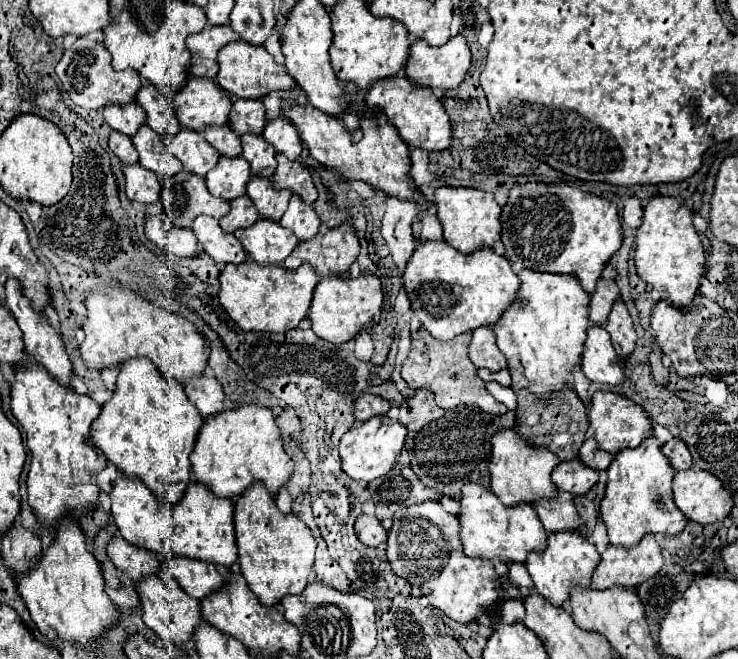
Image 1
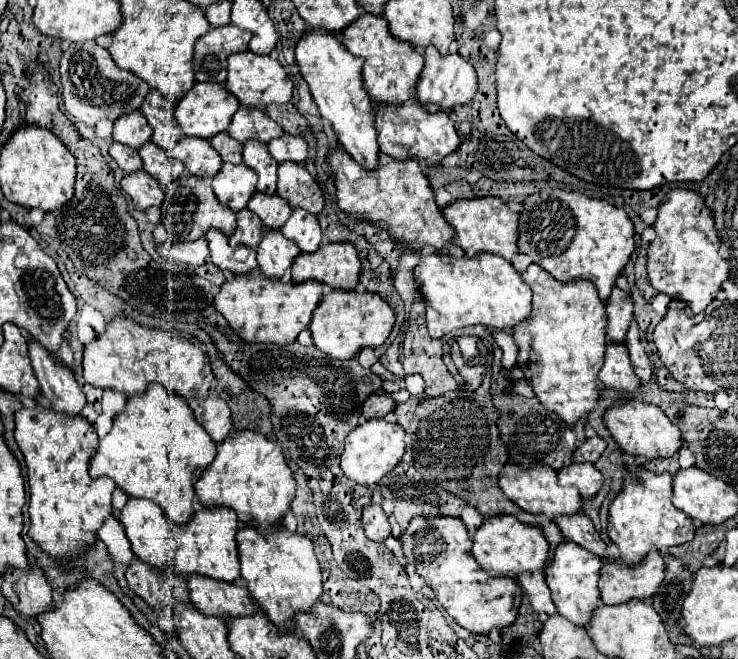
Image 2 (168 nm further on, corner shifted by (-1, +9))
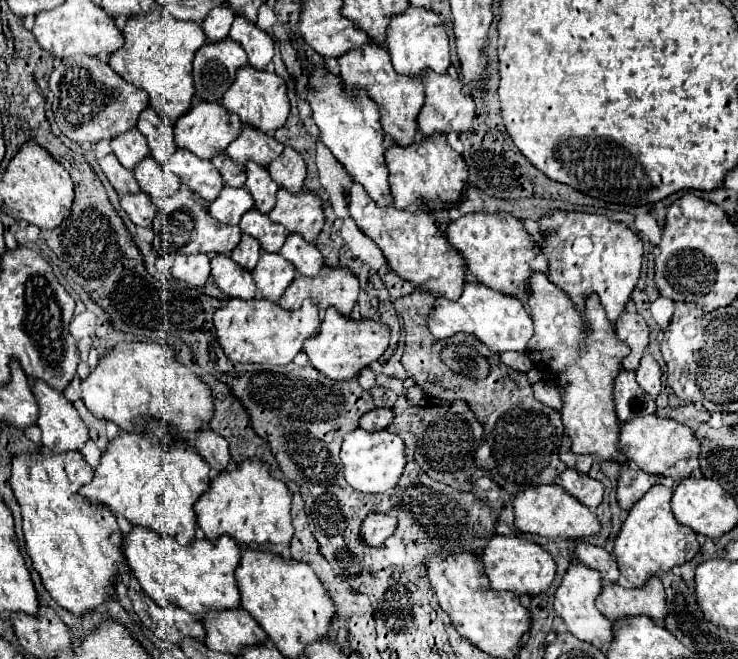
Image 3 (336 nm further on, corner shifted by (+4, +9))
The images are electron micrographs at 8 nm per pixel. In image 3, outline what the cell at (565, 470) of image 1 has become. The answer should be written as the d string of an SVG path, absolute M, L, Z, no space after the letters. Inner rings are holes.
M565 470L563 474L559 474L555 484L559 484L569 496L577 498L589 510L595 510L603 500L603 484L575 470Z

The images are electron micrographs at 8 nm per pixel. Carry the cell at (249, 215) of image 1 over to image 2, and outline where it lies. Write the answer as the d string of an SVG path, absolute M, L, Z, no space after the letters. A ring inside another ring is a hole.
M244 208L244 210L236 212L236 222L238 222L236 232L232 232L232 236L228 236L228 242L232 246L246 244L246 246L256 248L260 242L260 236L262 236L260 218L254 212L248 212L248 208Z

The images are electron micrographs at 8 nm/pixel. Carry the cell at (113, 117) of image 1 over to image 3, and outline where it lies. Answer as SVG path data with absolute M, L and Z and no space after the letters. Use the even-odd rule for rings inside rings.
M137 128L113 138L111 140L111 148L113 148L113 154L117 156L117 160L127 170L133 170L135 164L139 164L143 158L149 156L147 140L141 136L141 132Z

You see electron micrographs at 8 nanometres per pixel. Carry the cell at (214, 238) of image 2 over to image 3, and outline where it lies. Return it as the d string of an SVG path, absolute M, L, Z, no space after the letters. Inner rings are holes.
M217 254L211 258L211 278L219 286L219 290L229 298L251 300L257 296L253 276L247 270L233 264L229 256Z

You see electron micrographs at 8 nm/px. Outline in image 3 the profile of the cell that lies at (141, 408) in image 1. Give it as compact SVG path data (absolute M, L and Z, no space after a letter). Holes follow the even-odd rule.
M151 420L141 436L121 430L101 456L93 480L79 492L89 504L105 506L113 514L127 518L133 526L151 528L187 546L195 540L197 518L193 506L211 484L209 466L199 454L189 450L191 446L187 442L173 444L171 450L165 450L161 440L167 432L169 430L159 420Z

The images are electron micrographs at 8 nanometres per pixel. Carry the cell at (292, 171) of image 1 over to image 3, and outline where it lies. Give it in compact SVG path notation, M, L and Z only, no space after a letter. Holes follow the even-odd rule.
M287 190L277 192L277 204L269 218L275 224L283 224L289 234L299 234L307 242L315 242L325 222L321 200L317 196L311 192L289 194Z

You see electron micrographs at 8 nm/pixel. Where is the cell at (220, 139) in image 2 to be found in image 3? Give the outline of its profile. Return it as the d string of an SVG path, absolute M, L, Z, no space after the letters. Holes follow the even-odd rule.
M217 154L215 160L211 160L213 166L219 170L219 174L223 176L225 184L231 186L231 188L243 188L245 186L245 166L239 166L235 162L229 160L227 154Z

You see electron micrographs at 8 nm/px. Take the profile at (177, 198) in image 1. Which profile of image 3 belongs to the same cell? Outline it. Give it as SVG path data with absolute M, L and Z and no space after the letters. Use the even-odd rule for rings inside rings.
M181 188L173 196L157 202L159 214L153 224L155 242L153 248L159 256L189 256L189 254L231 254L239 240L241 230L237 226L227 226L217 222L209 214L209 204L203 198L197 198L191 190Z

